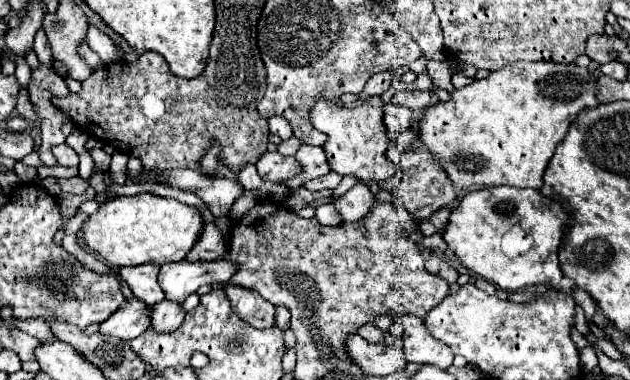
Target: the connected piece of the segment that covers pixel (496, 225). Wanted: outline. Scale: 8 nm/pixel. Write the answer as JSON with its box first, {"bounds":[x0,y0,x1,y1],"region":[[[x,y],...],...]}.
{"bounds":[443,187,569,291],"region":[[[489,187],[461,199],[449,215],[443,239],[467,269],[503,291],[517,291],[537,283],[557,287],[563,277],[557,247],[567,223],[569,215],[561,203],[543,197],[535,189]]]}

